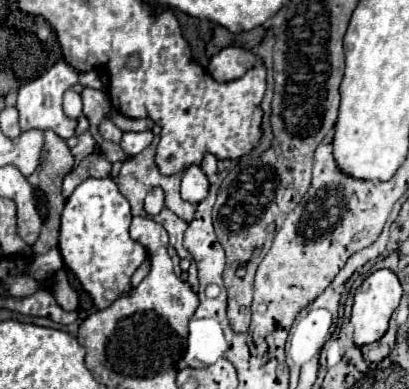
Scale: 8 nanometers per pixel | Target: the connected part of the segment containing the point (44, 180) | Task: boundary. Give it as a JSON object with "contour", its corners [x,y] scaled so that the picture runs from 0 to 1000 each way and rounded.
{"contour":[[[115,334],[95,437],[71,452],[71,468],[76,468],[76,478],[86,478],[115,499],[120,545],[130,550],[130,540],[134,540],[139,566],[144,566],[144,550],[159,524],[159,514],[149,504],[149,468],[169,447],[174,427],[178,427],[178,401],[174,401],[174,386],[164,380],[159,360],[144,355],[134,339]]]}

